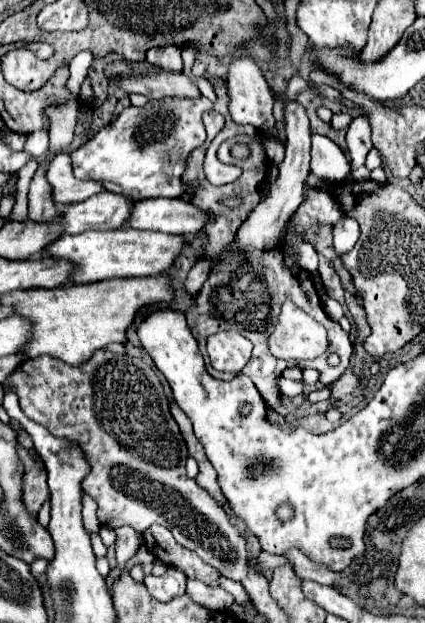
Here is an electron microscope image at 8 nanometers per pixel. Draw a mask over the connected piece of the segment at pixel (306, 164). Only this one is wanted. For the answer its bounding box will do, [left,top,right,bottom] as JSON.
[236,101,310,249]

